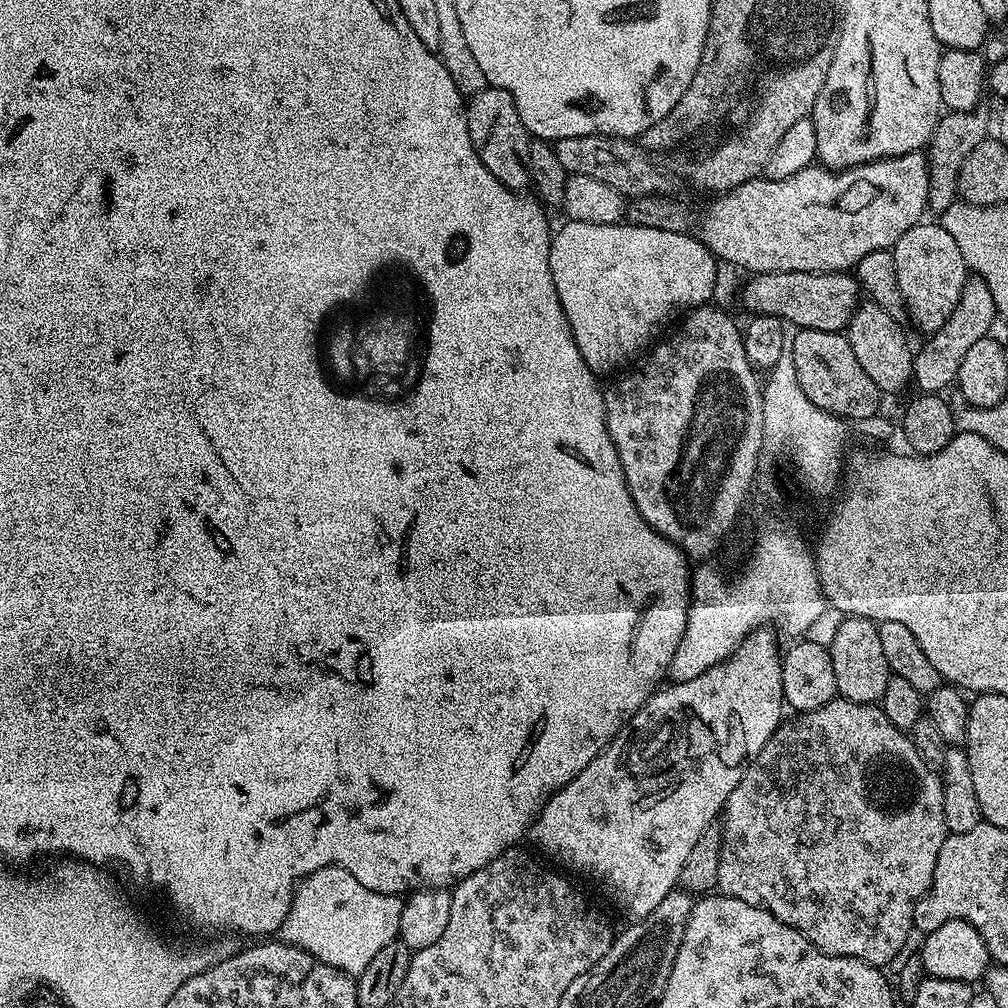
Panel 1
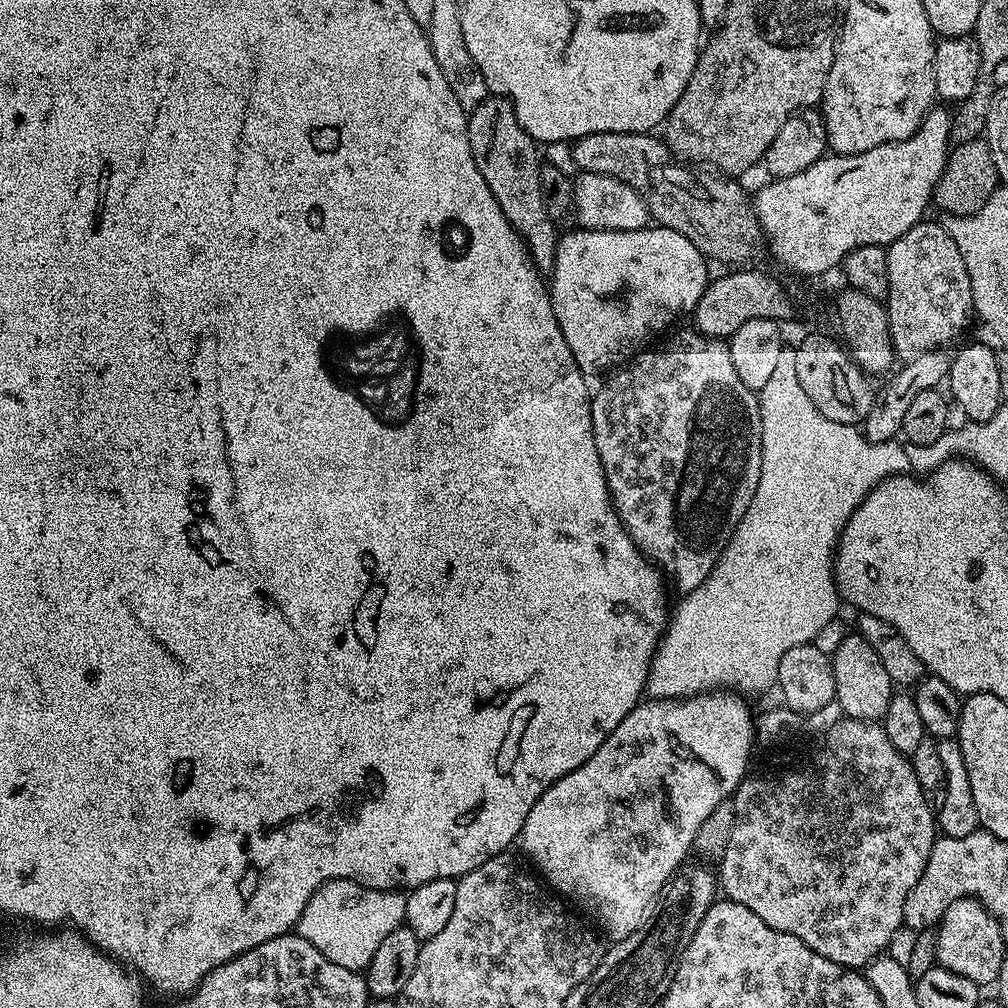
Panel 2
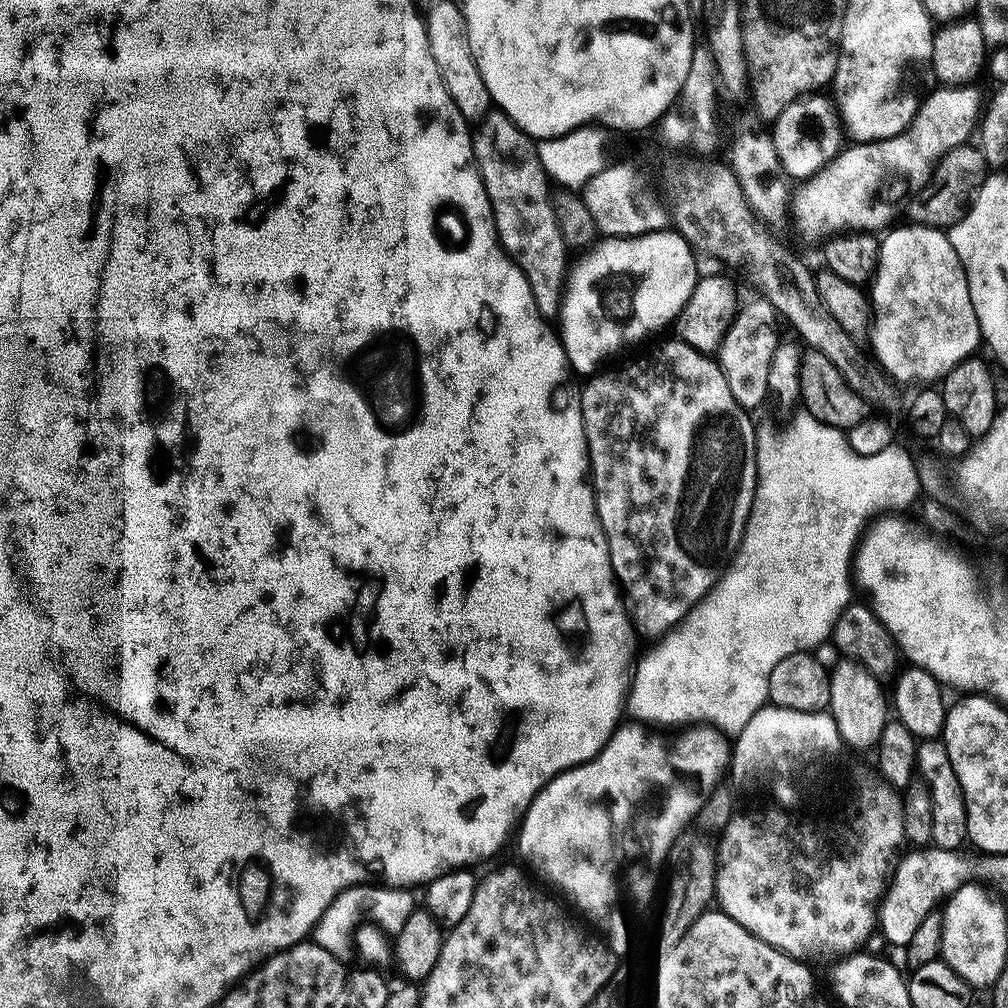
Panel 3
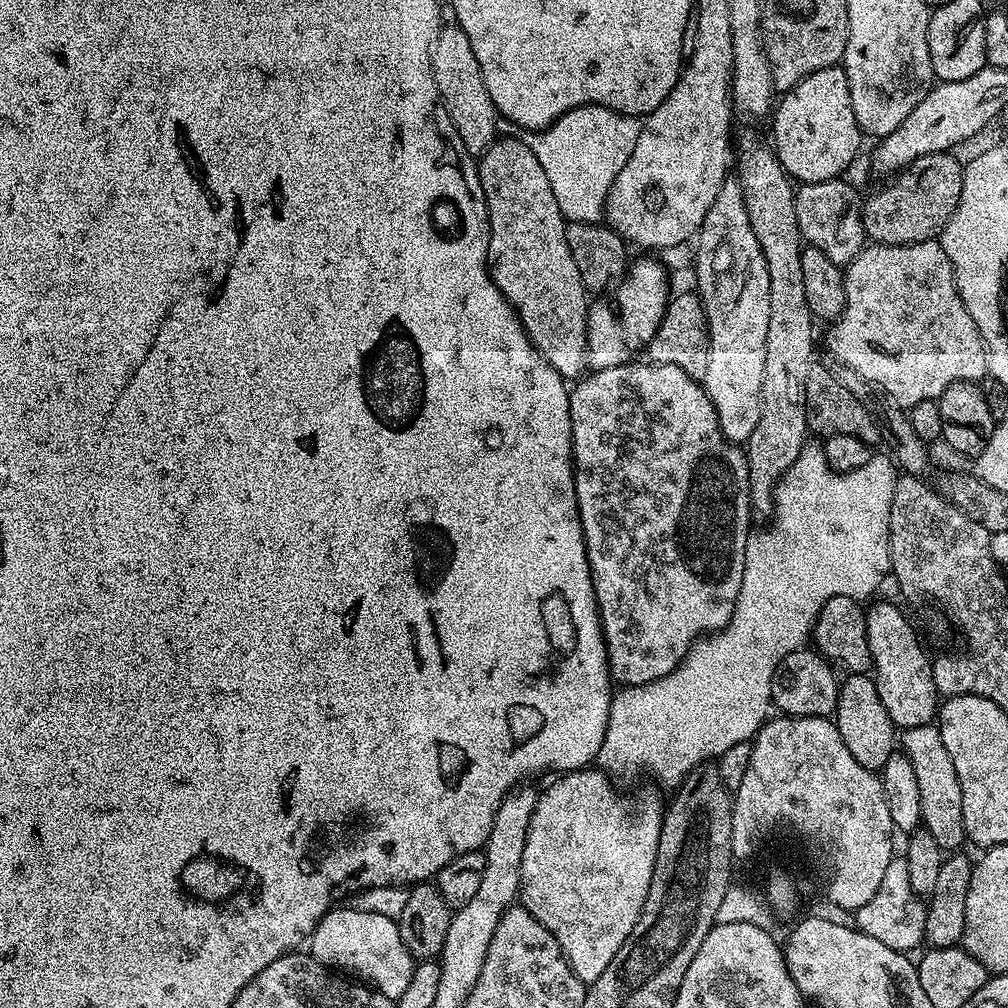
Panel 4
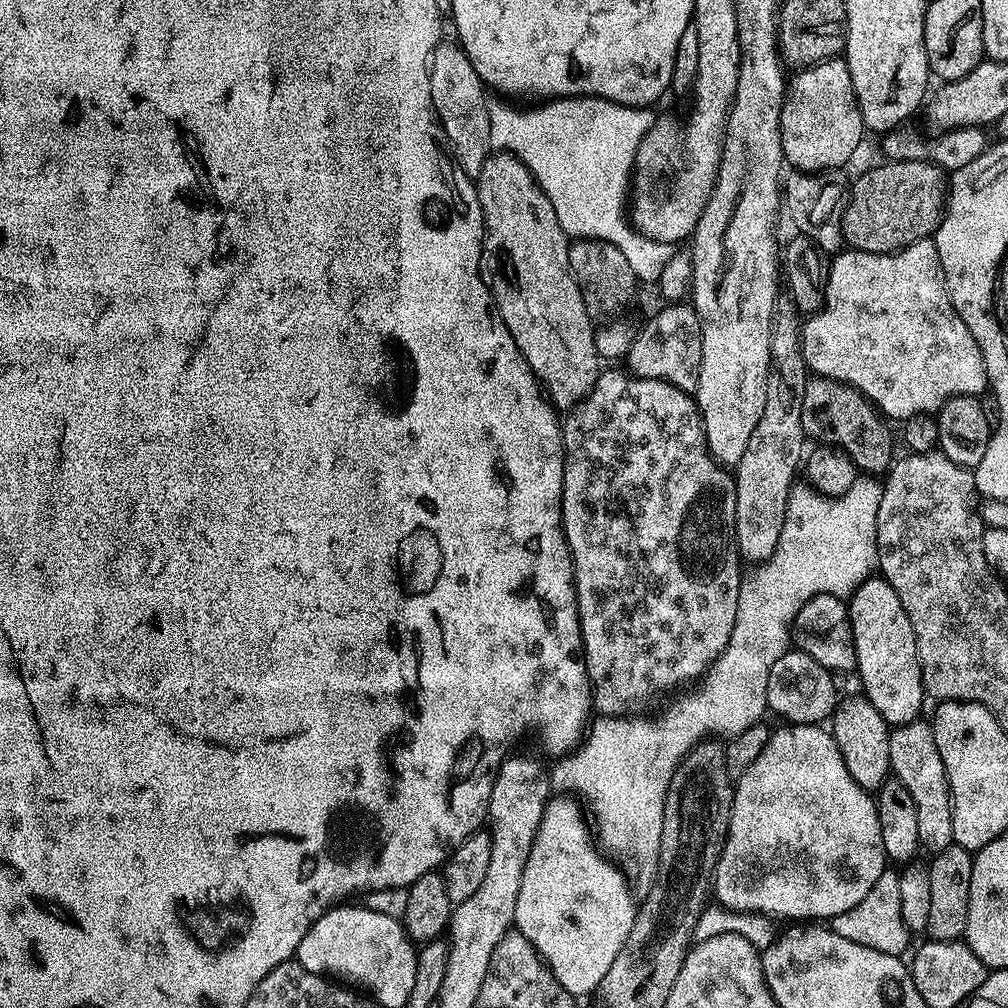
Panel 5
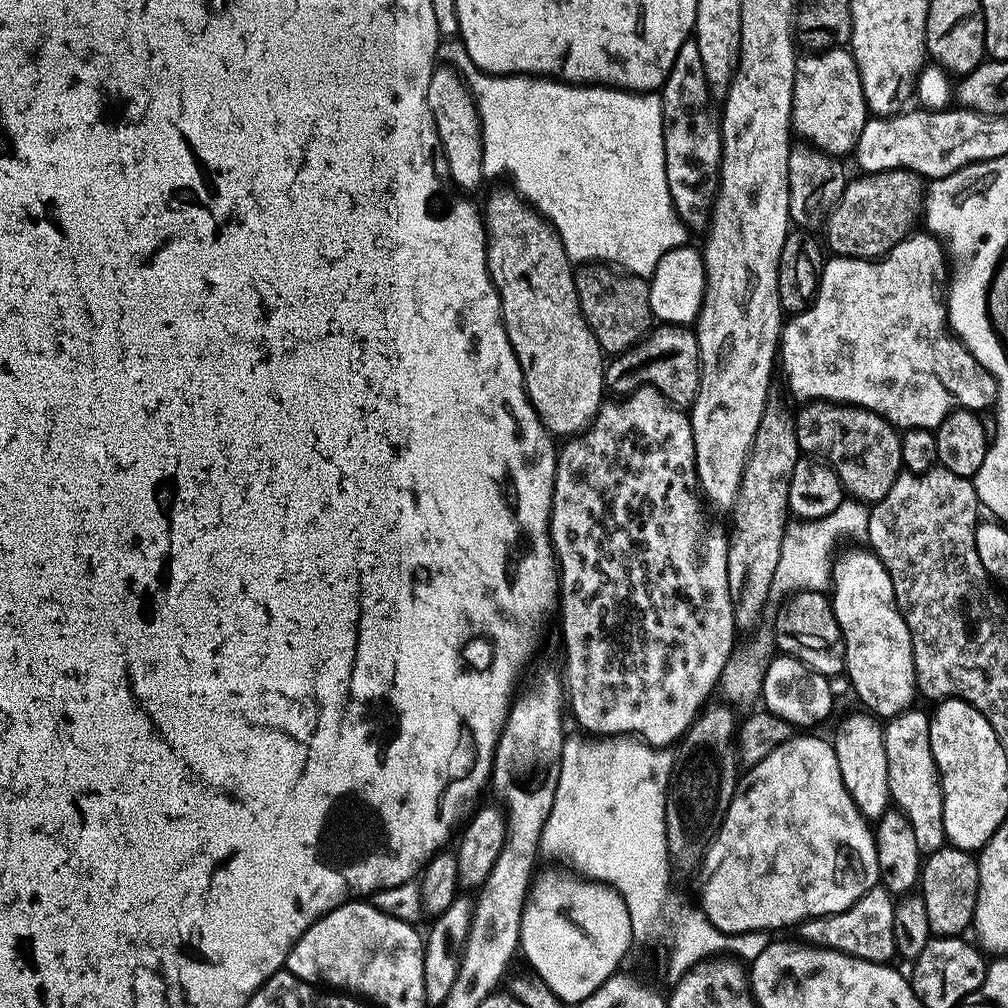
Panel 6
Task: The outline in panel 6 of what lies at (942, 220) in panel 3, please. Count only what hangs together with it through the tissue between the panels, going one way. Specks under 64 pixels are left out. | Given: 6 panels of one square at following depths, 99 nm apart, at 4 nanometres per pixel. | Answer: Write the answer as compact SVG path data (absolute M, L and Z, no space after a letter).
M895 168L889 172L869 172L867 174L857 175L857 177L857 180L855 180L855 178L849 179L848 185L844 188L844 193L840 195L839 202L837 202L834 207L832 207L831 212L828 213L822 225L825 240L823 240L823 243L826 245L826 248L826 243L828 243L829 253L831 253L832 256L853 256L855 260L874 260L881 256L885 256L897 242L904 239L905 236L913 231L912 223L915 222L916 215L918 215L918 217L921 215L922 207L925 205L926 184L921 177L916 175L916 173L908 172L905 168Z

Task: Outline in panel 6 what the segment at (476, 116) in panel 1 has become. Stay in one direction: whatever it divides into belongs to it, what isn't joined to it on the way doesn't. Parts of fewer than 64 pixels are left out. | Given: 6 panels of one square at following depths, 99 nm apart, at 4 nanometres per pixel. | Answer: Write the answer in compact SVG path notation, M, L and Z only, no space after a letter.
M507 191L494 193L489 198L488 205L483 205L482 208L488 250L488 272L496 283L496 293L500 295L500 312L504 316L510 346L522 370L528 401L534 406L548 434L556 438L572 438L588 428L605 399L606 354L600 348L598 338L594 338L582 314L576 293L574 264L569 260L556 232L515 191Z

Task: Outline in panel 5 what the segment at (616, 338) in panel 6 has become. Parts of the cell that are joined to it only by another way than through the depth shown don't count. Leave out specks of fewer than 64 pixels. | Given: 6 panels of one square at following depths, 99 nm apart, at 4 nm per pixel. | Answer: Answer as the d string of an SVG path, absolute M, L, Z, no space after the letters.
M579 240L569 243L568 257L570 258L570 270L578 282L582 302L586 302L586 310L592 321L619 321L616 319L635 302L636 288L638 289L634 270L630 270L630 262L626 262L622 250L598 240Z

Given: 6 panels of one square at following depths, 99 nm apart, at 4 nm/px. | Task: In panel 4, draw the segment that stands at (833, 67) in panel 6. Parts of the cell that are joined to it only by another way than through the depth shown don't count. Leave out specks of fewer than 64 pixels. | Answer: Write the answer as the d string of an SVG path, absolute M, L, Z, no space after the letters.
M843 67L818 70L779 97L771 113L771 143L780 165L793 181L813 184L845 175L860 148L862 133L854 118L850 86Z

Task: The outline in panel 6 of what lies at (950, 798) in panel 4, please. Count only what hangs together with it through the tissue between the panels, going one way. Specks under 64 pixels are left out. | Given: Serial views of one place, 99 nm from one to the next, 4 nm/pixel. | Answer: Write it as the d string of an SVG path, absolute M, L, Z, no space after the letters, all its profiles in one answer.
M916 706L897 713L883 725L886 746L886 770L888 771L888 795L891 803L908 819L914 828L921 854L937 852L945 847L942 822L942 786L940 771L934 762L934 750L930 750L930 716L919 712Z

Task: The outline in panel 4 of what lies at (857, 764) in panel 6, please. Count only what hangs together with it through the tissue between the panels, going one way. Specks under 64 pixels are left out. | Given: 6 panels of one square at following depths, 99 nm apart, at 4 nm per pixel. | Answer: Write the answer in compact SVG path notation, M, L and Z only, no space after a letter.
M848 674L839 685L840 693L836 699L834 723L838 734L842 734L842 742L846 742L846 750L854 754L854 762L874 773L879 773L886 766L886 758L894 750L898 740L898 732L892 723L890 714L886 714L886 706L882 706L882 698L878 698L875 679L868 674Z

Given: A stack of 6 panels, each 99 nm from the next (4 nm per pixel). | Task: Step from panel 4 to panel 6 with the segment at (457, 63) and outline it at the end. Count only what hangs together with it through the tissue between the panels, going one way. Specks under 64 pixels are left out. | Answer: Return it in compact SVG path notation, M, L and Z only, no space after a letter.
M437 67L430 78L428 91L430 114L436 123L436 133L440 139L440 149L444 151L444 160L448 163L447 179L451 183L453 180L460 188L476 188L480 180L485 179L480 115L460 73L451 67L448 68Z

